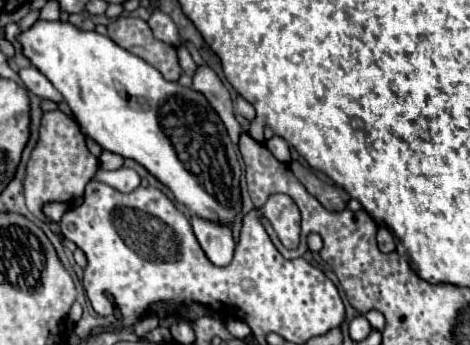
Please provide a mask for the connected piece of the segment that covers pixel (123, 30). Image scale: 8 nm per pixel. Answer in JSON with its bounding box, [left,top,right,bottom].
[108,17,182,81]

